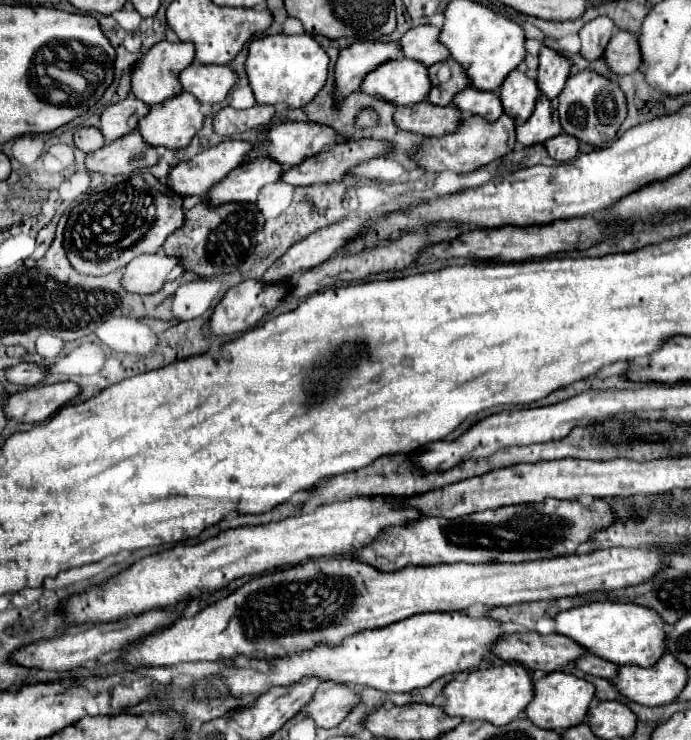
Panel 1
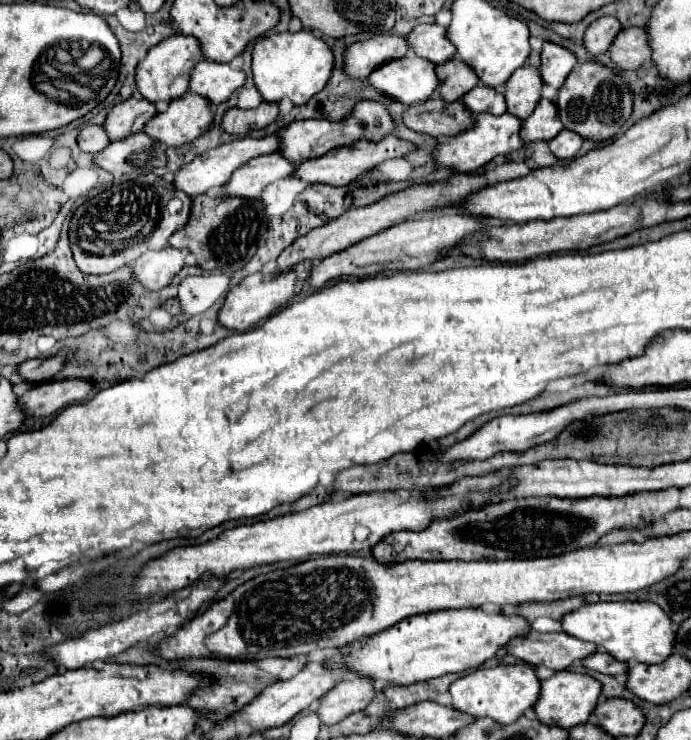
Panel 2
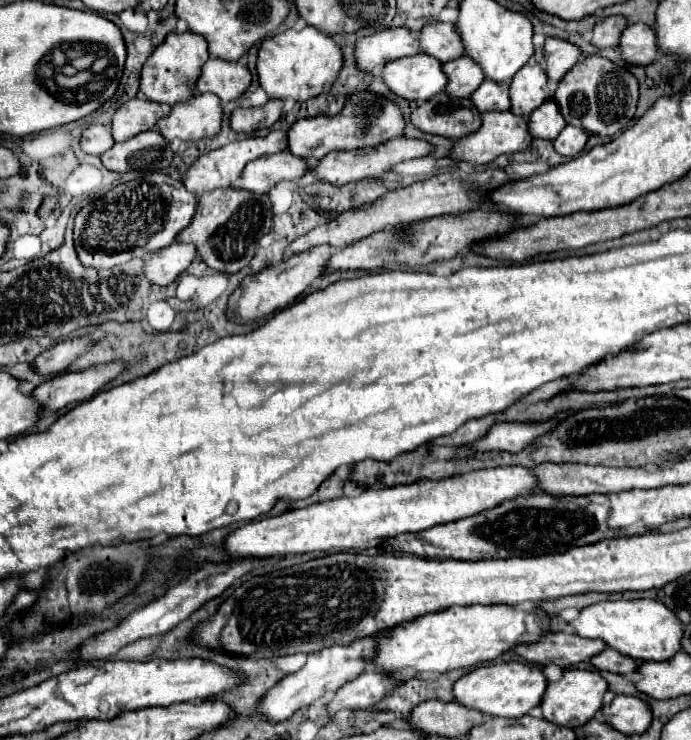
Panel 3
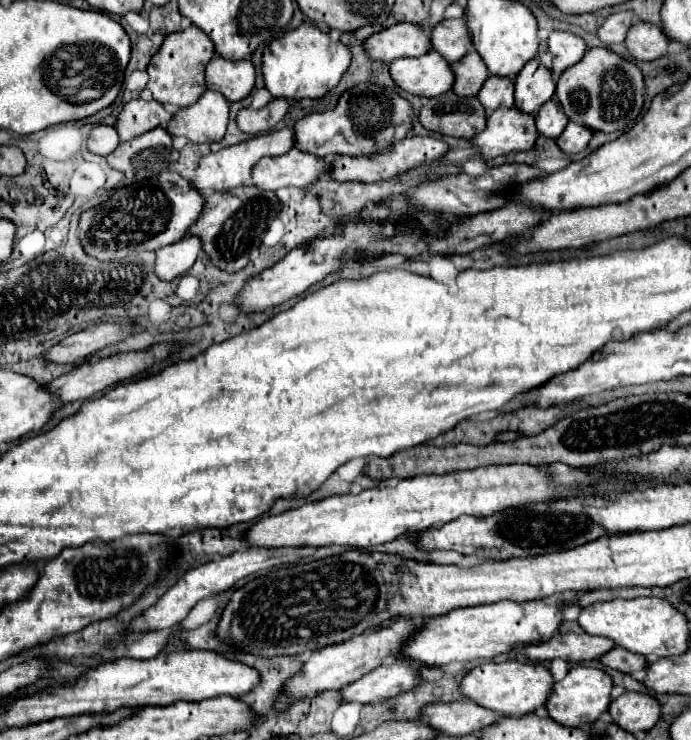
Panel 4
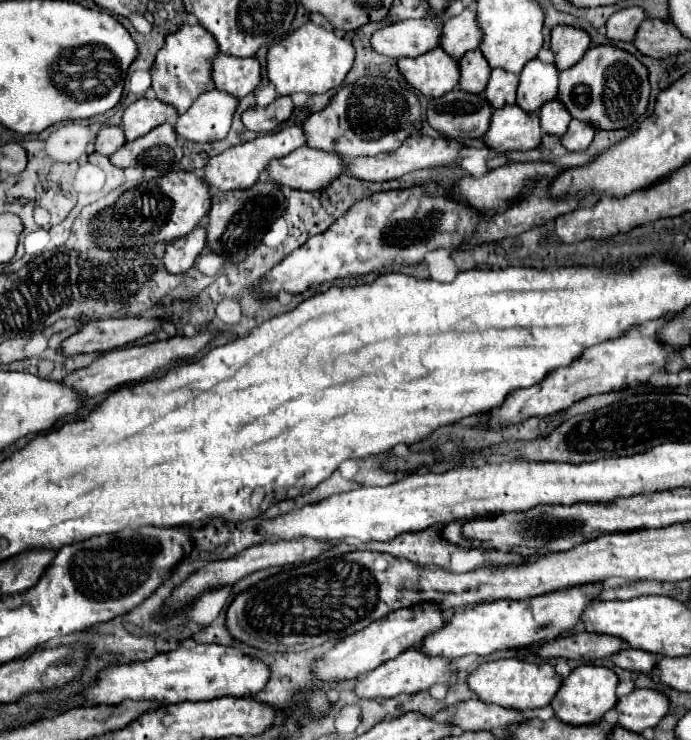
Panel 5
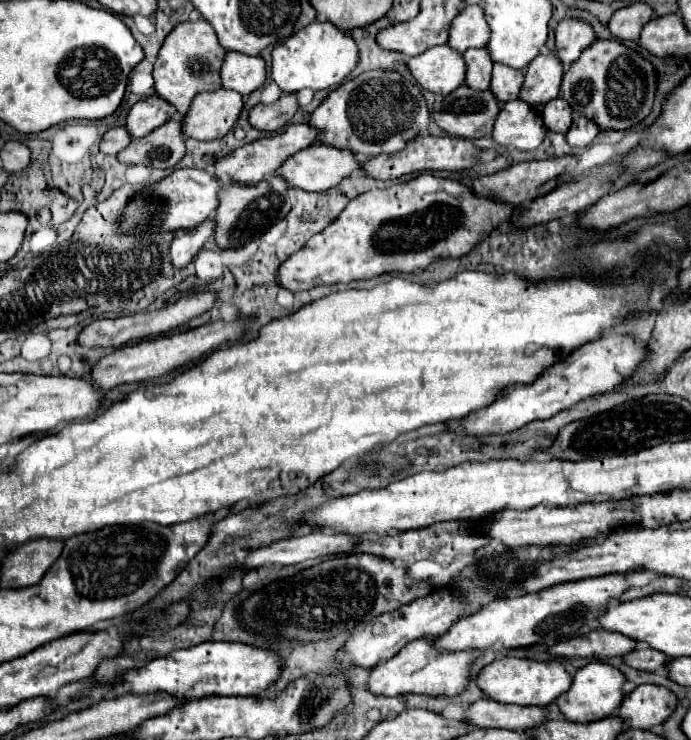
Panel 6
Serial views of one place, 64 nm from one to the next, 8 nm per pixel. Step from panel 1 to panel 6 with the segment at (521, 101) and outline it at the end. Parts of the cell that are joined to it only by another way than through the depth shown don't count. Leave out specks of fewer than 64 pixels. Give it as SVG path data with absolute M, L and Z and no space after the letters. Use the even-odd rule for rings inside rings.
M550 52L546 56L536 56L526 70L526 80L520 90L520 98L534 108L544 106L548 100L558 98L562 76L564 64L556 54Z

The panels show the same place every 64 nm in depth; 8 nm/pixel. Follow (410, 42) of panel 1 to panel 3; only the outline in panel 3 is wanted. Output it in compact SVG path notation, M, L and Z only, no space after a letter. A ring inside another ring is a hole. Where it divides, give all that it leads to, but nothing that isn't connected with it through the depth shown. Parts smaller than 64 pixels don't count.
M430 22L420 30L420 46L424 54L436 56L440 62L456 60L464 54L460 32L454 22Z

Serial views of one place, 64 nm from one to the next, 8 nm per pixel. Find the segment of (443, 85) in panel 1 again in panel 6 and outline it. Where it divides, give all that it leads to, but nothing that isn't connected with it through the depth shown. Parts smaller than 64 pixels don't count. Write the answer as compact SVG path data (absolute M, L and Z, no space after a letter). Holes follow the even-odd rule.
M472 48L464 52L466 60L466 86L474 90L490 88L492 78L492 58L488 56L488 48Z

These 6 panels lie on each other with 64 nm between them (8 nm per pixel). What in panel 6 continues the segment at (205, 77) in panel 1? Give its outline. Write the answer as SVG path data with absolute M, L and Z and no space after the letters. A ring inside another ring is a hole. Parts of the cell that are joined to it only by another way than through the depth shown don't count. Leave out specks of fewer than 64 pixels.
M228 52L222 64L222 86L236 90L242 96L258 90L266 80L266 62L262 56L244 56Z

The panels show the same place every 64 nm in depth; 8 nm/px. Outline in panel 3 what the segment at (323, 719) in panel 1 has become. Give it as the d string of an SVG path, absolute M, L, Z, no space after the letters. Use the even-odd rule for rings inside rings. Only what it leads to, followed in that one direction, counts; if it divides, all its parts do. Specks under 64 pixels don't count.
M364 672L360 674L356 680L344 684L342 688L338 688L338 692L334 694L334 698L328 702L328 712L330 716L334 716L340 708L368 708L368 706L374 706L378 704L384 696L388 696L392 690L396 690L400 686L400 680L392 680L392 676L380 676L380 672Z

